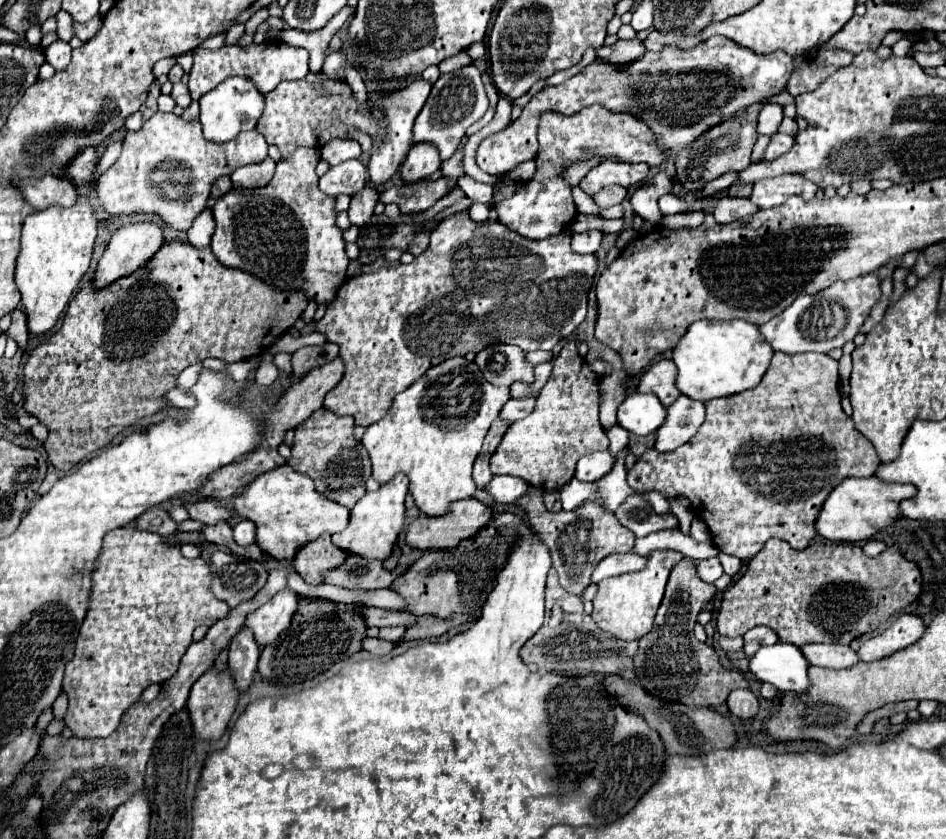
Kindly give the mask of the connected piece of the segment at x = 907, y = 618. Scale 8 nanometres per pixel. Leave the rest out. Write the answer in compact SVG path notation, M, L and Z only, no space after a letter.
M899 615L887 629L883 629L879 635L863 641L861 649L857 651L861 661L877 661L883 659L911 643L915 643L925 631L925 625L921 617L917 615Z

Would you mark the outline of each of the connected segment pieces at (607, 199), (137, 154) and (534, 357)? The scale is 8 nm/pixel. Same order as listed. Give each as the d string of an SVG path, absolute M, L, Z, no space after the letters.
M611 185L611 187L603 187L601 191L597 191L597 193L593 195L593 201L595 201L601 209L605 209L605 207L619 205L625 197L627 197L627 189L625 189L625 187Z
M155 113L139 131L127 131L119 159L97 179L95 191L109 217L159 213L171 227L187 231L205 207L215 179L265 157L267 141L257 129L241 131L227 143L211 143L203 139L199 119L185 121L175 113Z
M536 350L531 351L526 354L527 361L531 363L533 366L550 361L553 358L552 351L543 351L543 350Z

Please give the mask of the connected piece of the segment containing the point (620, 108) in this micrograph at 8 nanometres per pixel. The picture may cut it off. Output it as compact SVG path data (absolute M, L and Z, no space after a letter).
M713 35L691 49L663 45L661 51L647 51L641 59L625 65L609 65L603 59L595 59L565 83L537 91L517 121L481 141L475 159L479 169L501 177L521 163L535 159L539 149L537 121L541 111L553 109L563 115L575 115L583 107L595 103L609 111L627 113L645 121L659 147L681 151L703 131L719 125L723 119L733 117L737 111L761 99L781 93L791 71L793 57L785 51L757 55L731 43L731 39L723 39L723 35Z

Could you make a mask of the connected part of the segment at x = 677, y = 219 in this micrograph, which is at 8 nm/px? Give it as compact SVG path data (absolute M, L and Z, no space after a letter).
M681 213L681 215L671 215L671 217L663 217L663 225L665 227L695 227L701 225L703 221L703 213Z

